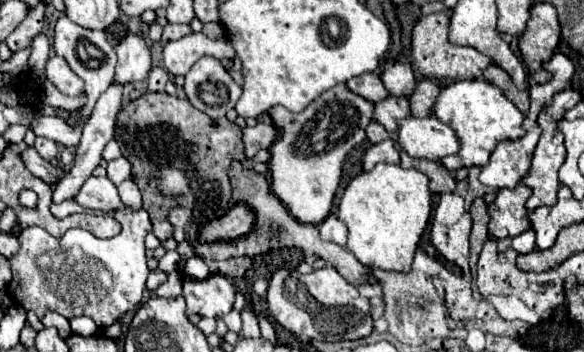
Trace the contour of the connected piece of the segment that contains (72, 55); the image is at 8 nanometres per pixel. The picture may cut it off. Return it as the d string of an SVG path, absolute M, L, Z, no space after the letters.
M62 16L56 22L56 30L54 30L54 50L58 56L66 58L66 62L70 64L70 68L84 80L86 84L86 94L88 94L88 102L86 102L81 111L81 126L84 126L90 118L95 107L98 96L112 84L114 78L114 68L116 68L116 52L112 48L112 44L106 40L106 34L100 30L86 30L78 24L74 24L70 18Z

